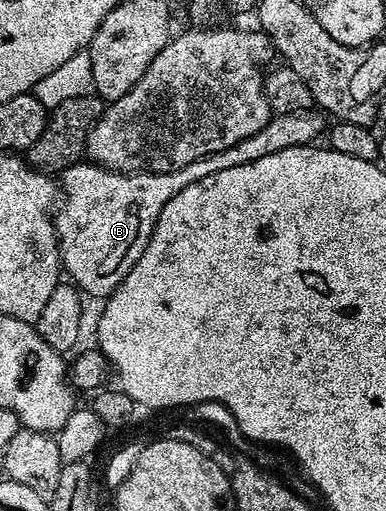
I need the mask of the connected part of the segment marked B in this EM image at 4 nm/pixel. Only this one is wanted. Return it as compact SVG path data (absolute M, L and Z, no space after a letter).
M310 112L307 114L279 114L270 117L269 123L255 136L247 136L247 140L239 140L231 148L223 148L223 152L215 152L206 158L195 160L195 164L187 164L187 168L179 168L175 172L166 174L118 174L115 170L105 170L101 166L88 160L76 162L74 166L69 166L62 170L59 175L59 205L52 215L53 226L57 229L59 239L59 249L61 251L61 265L64 273L69 274L82 295L98 300L104 300L113 293L114 288L131 272L135 260L147 248L149 237L153 231L155 220L159 212L163 210L163 204L175 196L187 184L195 184L195 180L203 180L203 176L211 176L223 168L235 168L235 164L249 164L251 160L259 160L259 156L267 156L271 152L283 152L283 148L295 148L296 146L308 146L316 143L317 138L322 137L326 129L327 122L320 113Z

